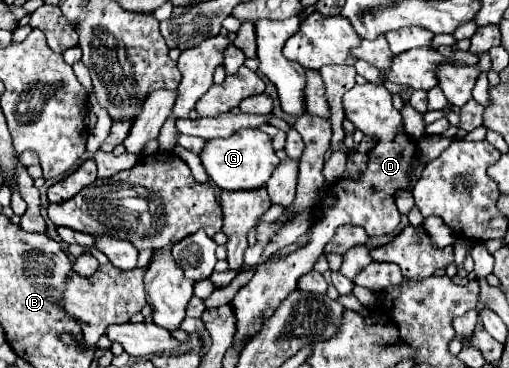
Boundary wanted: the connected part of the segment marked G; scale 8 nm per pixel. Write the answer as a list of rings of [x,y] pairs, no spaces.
[[[239,130],[235,136],[209,140],[201,152],[201,162],[209,174],[209,180],[221,190],[259,190],[279,166],[271,138],[261,130]]]

